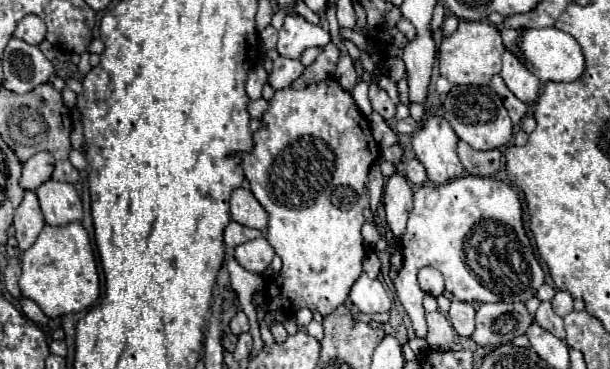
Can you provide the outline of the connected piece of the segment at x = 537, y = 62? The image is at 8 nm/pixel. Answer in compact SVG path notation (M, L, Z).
M556 27L546 29L502 29L502 41L508 51L524 59L522 63L542 81L574 81L582 75L584 55L576 39Z

